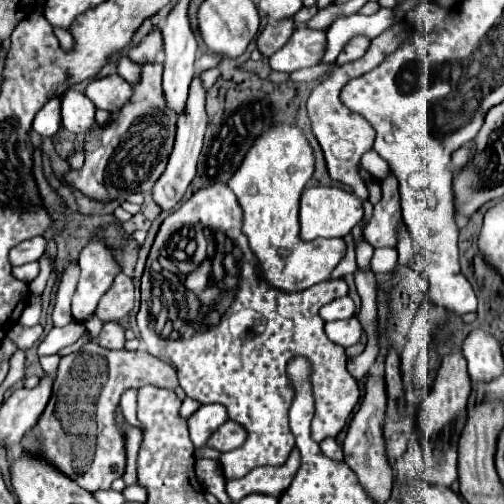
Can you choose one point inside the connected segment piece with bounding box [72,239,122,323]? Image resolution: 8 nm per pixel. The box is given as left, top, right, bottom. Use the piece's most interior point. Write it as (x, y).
(101, 265)

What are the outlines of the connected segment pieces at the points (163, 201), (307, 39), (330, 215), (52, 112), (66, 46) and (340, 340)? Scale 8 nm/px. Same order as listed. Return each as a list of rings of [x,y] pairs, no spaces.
[[[198,75],[194,77],[192,85],[190,85],[190,95],[188,95],[188,103],[186,103],[186,111],[182,117],[178,117],[176,123],[176,141],[174,141],[174,149],[170,153],[166,171],[160,175],[160,179],[156,181],[152,195],[154,201],[162,207],[162,209],[172,209],[186,193],[190,181],[196,175],[196,163],[198,163],[198,155],[202,149],[202,139],[204,139],[204,131],[206,131],[206,111],[204,111],[204,99],[206,99],[206,89],[202,87]]]
[[[296,27],[286,47],[282,47],[270,57],[270,67],[274,71],[292,73],[304,67],[318,65],[326,53],[326,47],[326,31]]]
[[[310,187],[300,199],[300,239],[314,241],[318,237],[346,237],[354,225],[362,221],[362,203],[354,193],[340,187]]]
[[[52,97],[48,103],[36,113],[32,129],[42,137],[52,137],[60,129],[60,99]]]
[[[56,28],[56,29],[54,29],[54,34],[58,38],[61,47],[65,51],[70,51],[73,49],[74,39],[73,39],[72,35],[70,34],[70,32],[68,32],[68,30]]]
[[[356,317],[344,319],[344,321],[330,321],[330,323],[326,323],[326,335],[330,341],[334,341],[342,347],[350,347],[360,341],[362,325]]]

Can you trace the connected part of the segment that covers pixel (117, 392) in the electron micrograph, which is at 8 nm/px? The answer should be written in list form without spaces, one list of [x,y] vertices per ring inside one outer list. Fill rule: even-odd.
[[[84,345],[80,351],[60,359],[48,407],[42,419],[24,435],[20,443],[22,449],[38,451],[90,493],[110,489],[112,481],[122,477],[126,465],[124,437],[112,419],[114,409],[128,387],[142,385],[174,391],[178,387],[176,371],[150,353],[110,351],[100,345]]]

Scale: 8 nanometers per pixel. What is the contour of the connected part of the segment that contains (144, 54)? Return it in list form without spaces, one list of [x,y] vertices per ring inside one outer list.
[[[154,29],[154,31],[150,31],[150,35],[146,35],[146,37],[142,39],[142,43],[140,43],[138,47],[132,47],[132,49],[130,49],[128,57],[142,67],[142,65],[146,65],[146,63],[156,63],[156,61],[160,61],[162,49],[164,49],[162,35],[160,35],[158,29]]]

